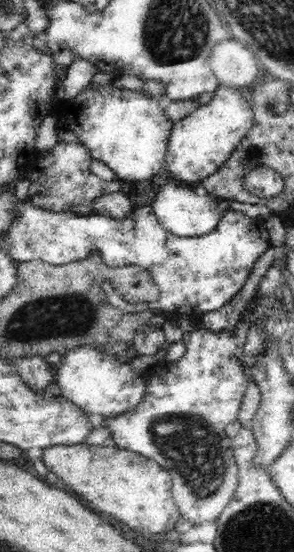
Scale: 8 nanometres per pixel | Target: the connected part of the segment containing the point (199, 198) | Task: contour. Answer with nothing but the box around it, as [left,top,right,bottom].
[152,183,232,237]

